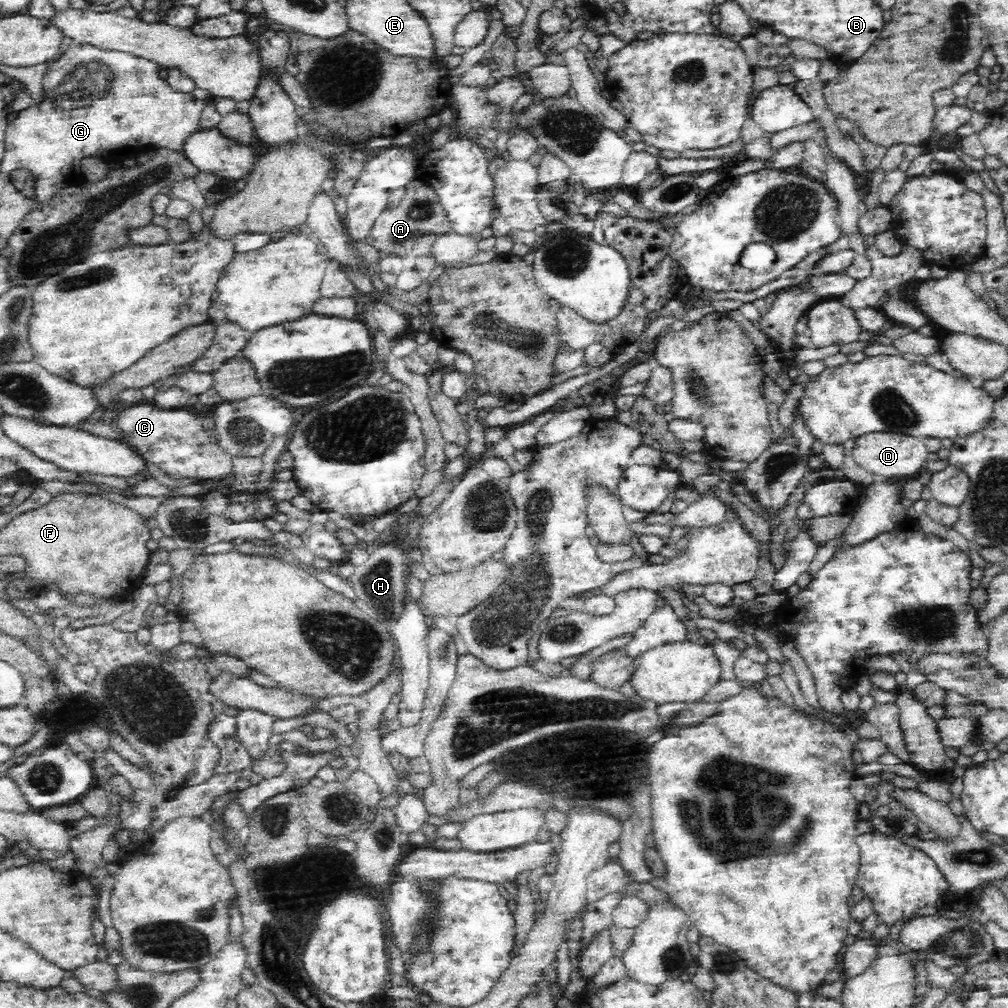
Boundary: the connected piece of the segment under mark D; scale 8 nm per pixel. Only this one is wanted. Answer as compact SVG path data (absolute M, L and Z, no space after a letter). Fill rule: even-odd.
M888 432L869 433L856 439L850 453L860 468L882 479L916 477L928 464L928 454L922 437Z

